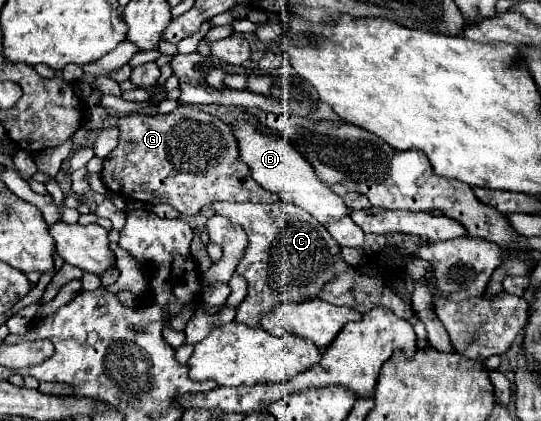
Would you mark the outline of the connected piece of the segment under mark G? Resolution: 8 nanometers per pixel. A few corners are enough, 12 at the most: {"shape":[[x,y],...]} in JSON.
{"shape":[[192,106],[118,120],[104,186],[170,204],[278,202]]}

